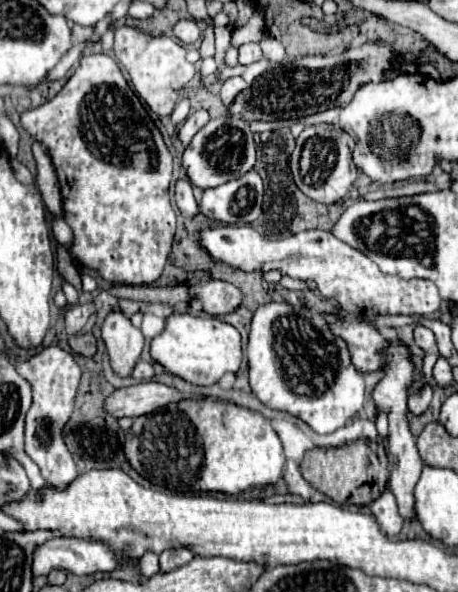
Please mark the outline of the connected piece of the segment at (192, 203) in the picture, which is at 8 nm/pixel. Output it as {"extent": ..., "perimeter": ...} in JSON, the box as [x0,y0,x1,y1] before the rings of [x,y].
{"extent":[176,179,198,217],"perimeter":[[[188,179],[176,181],[176,205],[186,217],[194,217],[198,213],[198,203],[192,195],[192,183]]]}

